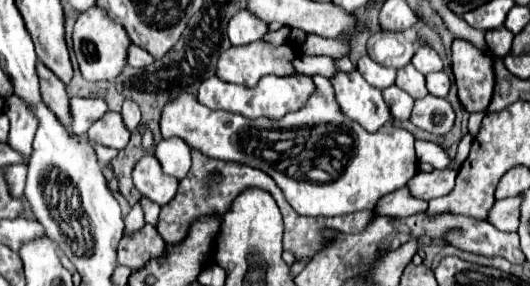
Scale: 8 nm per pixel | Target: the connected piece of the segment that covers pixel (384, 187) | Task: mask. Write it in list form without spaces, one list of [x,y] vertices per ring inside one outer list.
[[[314,75],[316,91],[306,101],[306,105],[294,113],[286,113],[280,119],[248,119],[238,113],[228,111],[210,111],[208,107],[200,105],[194,95],[180,93],[174,101],[170,101],[162,109],[160,129],[162,137],[180,137],[188,143],[188,147],[198,149],[206,157],[222,159],[222,161],[236,161],[250,167],[256,167],[268,173],[278,187],[284,191],[286,201],[294,207],[296,213],[308,217],[336,217],[348,215],[362,209],[374,209],[376,201],[386,193],[400,189],[418,173],[418,161],[414,153],[414,135],[402,127],[388,125],[382,131],[368,133],[356,121],[350,121],[340,109],[334,97],[334,87],[326,77]]]

